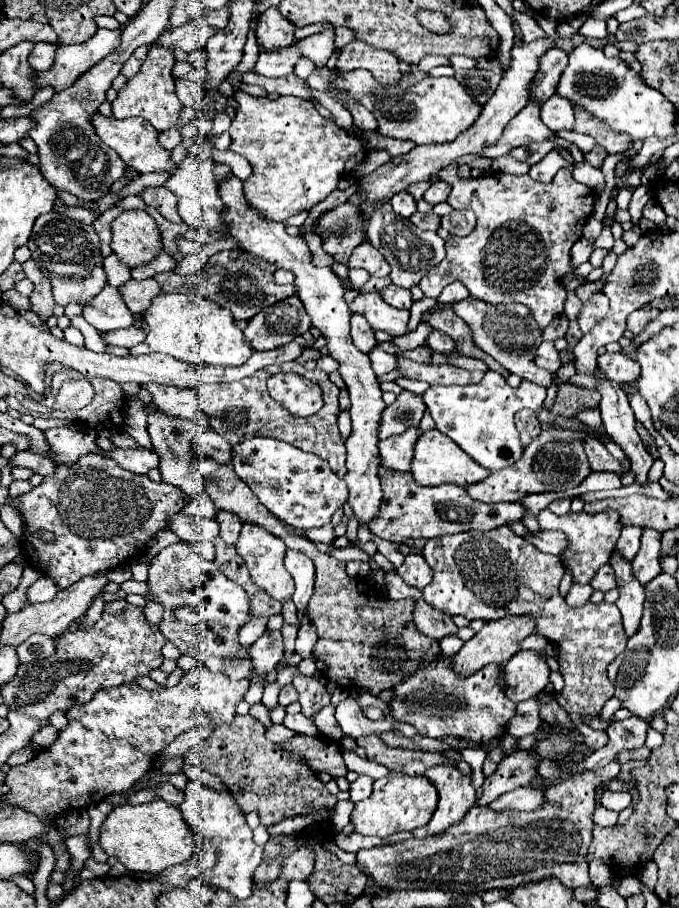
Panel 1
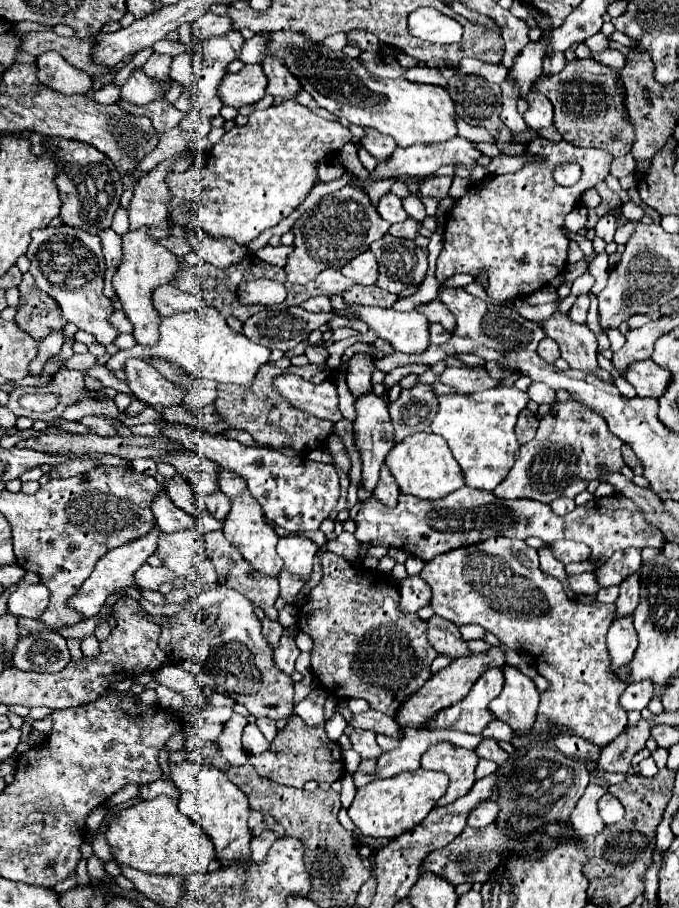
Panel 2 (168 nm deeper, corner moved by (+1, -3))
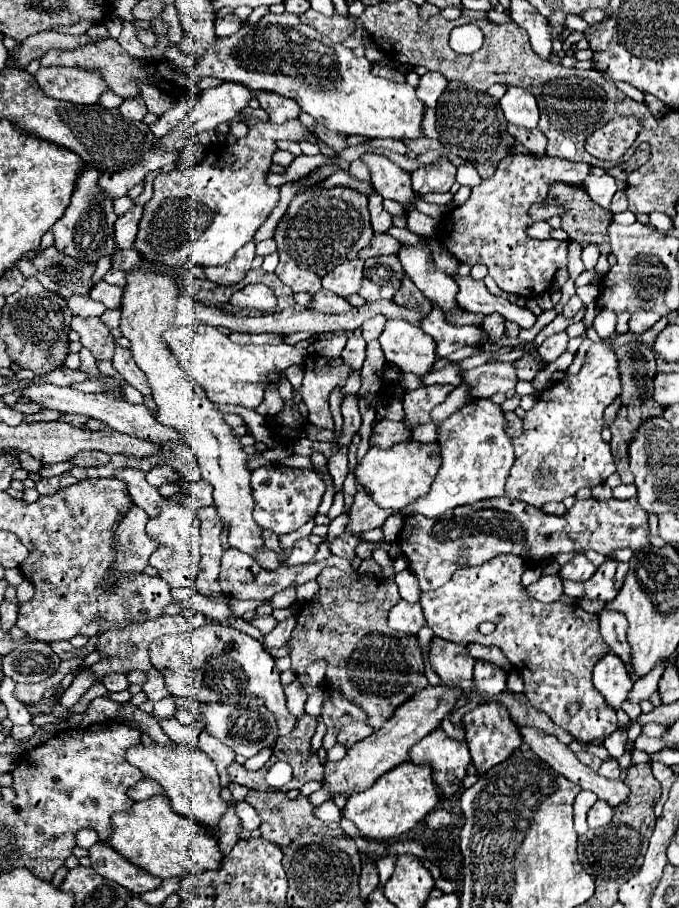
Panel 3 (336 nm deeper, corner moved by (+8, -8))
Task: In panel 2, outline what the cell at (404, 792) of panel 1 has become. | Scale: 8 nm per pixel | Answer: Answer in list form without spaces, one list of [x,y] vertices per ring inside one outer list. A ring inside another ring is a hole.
[[[404,771],[390,779],[376,779],[356,791],[356,797],[348,809],[350,819],[362,835],[368,837],[388,837],[396,839],[398,835],[416,827],[434,807],[436,801],[446,793],[448,779],[438,771]]]

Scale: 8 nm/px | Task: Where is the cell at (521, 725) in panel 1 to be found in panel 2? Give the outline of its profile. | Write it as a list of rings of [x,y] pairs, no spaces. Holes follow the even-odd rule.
[[[494,537],[472,547],[460,547],[438,555],[424,565],[420,577],[432,589],[430,605],[436,615],[448,619],[458,627],[478,623],[486,631],[494,633],[510,649],[534,657],[538,675],[542,675],[550,685],[544,693],[540,693],[538,717],[532,731],[552,731],[554,727],[548,723],[548,719],[556,719],[558,723],[576,731],[586,741],[592,741],[600,747],[604,747],[624,731],[628,715],[618,699],[624,693],[626,683],[620,683],[618,677],[610,673],[606,647],[606,633],[614,619],[614,605],[604,605],[596,601],[578,603],[568,599],[562,583],[540,571],[538,551],[528,547],[526,541],[508,537]]]

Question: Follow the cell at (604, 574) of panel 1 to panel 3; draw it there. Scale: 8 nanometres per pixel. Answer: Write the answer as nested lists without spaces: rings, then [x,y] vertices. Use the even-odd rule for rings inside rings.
[[[555,574],[555,576],[543,576],[539,582],[527,586],[527,590],[537,600],[555,602],[555,600],[561,600],[561,596],[563,596],[563,580],[559,578],[559,574]]]

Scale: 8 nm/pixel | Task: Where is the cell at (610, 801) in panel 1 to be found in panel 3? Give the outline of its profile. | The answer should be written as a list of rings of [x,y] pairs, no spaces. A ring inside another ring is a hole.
[[[597,800],[597,802],[593,804],[593,808],[589,810],[589,814],[587,814],[589,828],[605,826],[605,824],[611,822],[611,818],[613,818],[613,808],[611,808],[607,802],[603,802],[603,800]]]

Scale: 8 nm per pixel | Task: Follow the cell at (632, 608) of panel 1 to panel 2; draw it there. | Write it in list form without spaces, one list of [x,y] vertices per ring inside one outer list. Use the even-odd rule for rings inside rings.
[[[632,617],[612,621],[608,631],[608,651],[610,651],[610,671],[618,673],[620,667],[630,665],[634,651],[638,647],[638,637],[634,633]]]

